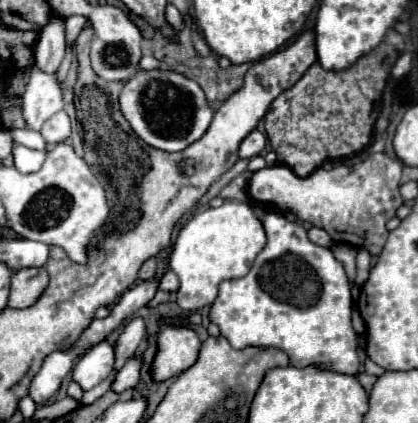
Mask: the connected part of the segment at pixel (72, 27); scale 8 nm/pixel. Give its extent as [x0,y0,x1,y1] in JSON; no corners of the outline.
[65,17,87,45]

